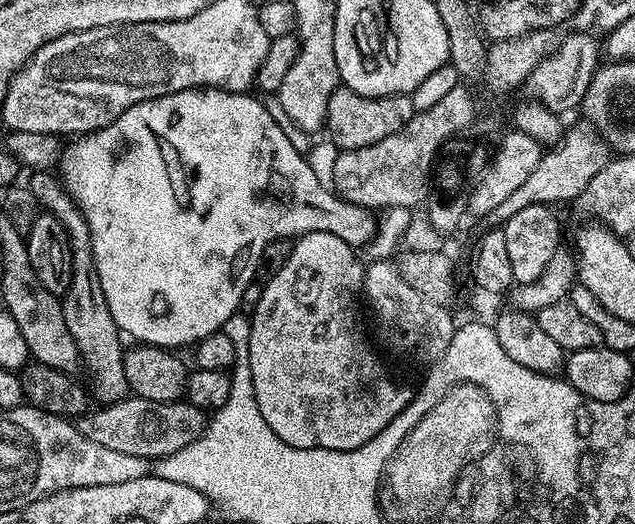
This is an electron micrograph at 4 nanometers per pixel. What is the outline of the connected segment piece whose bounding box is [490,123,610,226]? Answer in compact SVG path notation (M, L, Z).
M583 123L581 124L576 124L573 128L571 125L565 131L560 143L543 153L538 166L534 166L534 170L526 178L526 182L522 182L522 186L518 186L518 190L514 190L514 194L509 194L492 211L490 220L493 225L503 225L505 220L518 214L518 210L523 210L525 206L535 204L556 206L559 200L575 201L586 190L586 186L590 186L590 178L594 178L594 174L598 174L598 170L607 166L610 149L599 135L593 134Z

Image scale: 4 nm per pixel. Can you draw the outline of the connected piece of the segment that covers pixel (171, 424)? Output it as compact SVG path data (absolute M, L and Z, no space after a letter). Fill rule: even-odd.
M129 394L118 402L105 404L95 410L97 412L93 416L84 414L75 421L77 431L90 442L106 446L106 450L118 450L118 454L134 454L149 462L190 446L206 427L205 409L195 408L187 402L159 404Z

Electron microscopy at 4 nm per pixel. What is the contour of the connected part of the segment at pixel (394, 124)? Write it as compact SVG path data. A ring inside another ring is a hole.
M337 86L330 94L326 106L326 136L340 150L358 150L362 146L374 146L374 142L382 142L382 138L398 134L402 126L410 122L413 114L411 95L363 96L349 88Z

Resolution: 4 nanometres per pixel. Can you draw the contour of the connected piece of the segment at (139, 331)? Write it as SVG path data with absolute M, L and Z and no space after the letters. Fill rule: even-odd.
M223 88L178 90L162 98L138 102L127 108L112 124L107 124L96 132L85 132L69 144L72 145L69 148L67 145L61 151L58 176L88 223L96 280L102 286L110 318L114 318L116 327L125 337L133 336L136 339L133 341L149 344L152 348L181 350L180 348L186 347L187 344L195 346L202 338L221 331L225 327L224 323L235 314L236 307L244 296L244 288L240 283L251 278L254 261L271 240L299 238L308 232L325 232L342 238L342 242L347 244L366 246L376 233L377 219L373 213L367 208L357 208L339 199L329 187L323 188L322 180L311 170L302 153L290 144L278 120L275 120L252 94L225 92Z

